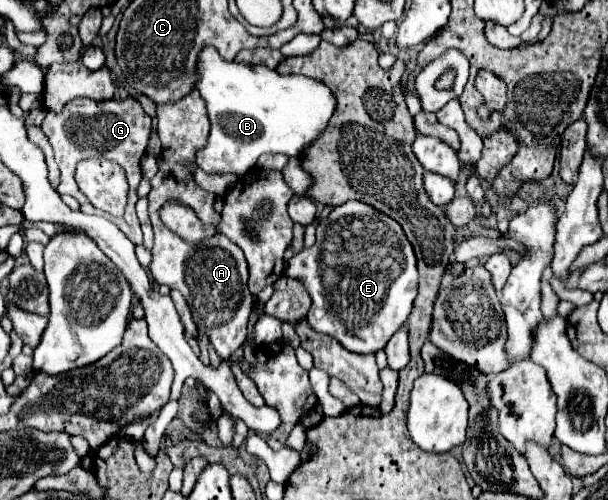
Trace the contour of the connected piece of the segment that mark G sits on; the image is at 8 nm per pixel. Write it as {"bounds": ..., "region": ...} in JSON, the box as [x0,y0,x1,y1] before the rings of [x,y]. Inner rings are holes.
{"bounds":[41,97,151,245],"region":[[[131,97],[101,101],[99,105],[101,107],[95,107],[95,101],[91,101],[91,99],[75,99],[75,101],[67,103],[65,109],[59,115],[53,113],[53,111],[47,111],[47,115],[45,115],[43,123],[41,123],[41,129],[47,135],[47,139],[49,139],[51,147],[53,147],[53,153],[55,153],[55,161],[57,161],[57,165],[61,169],[61,185],[57,187],[57,191],[73,195],[79,201],[83,213],[103,215],[103,217],[111,219],[135,245],[141,245],[143,235],[141,235],[141,223],[139,223],[137,213],[135,213],[135,203],[139,199],[137,197],[137,187],[139,187],[139,181],[141,181],[139,161],[145,155],[145,149],[147,149],[147,143],[149,143],[151,117]],[[89,157],[111,159],[111,161],[117,161],[125,169],[127,181],[129,181],[129,203],[127,203],[125,215],[121,219],[109,217],[103,211],[95,209],[89,203],[89,199],[83,193],[79,193],[79,187],[75,185],[73,173],[75,173],[77,163],[83,161],[83,159],[89,159]]]}

